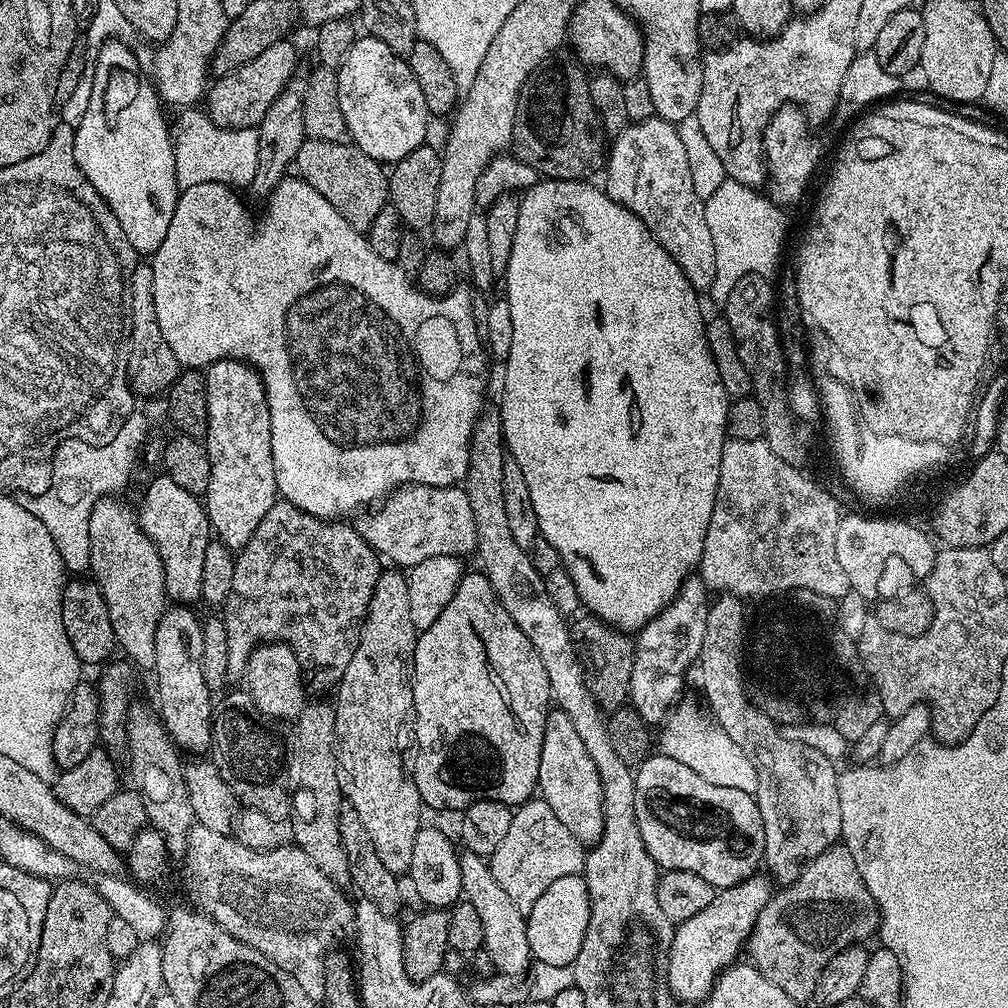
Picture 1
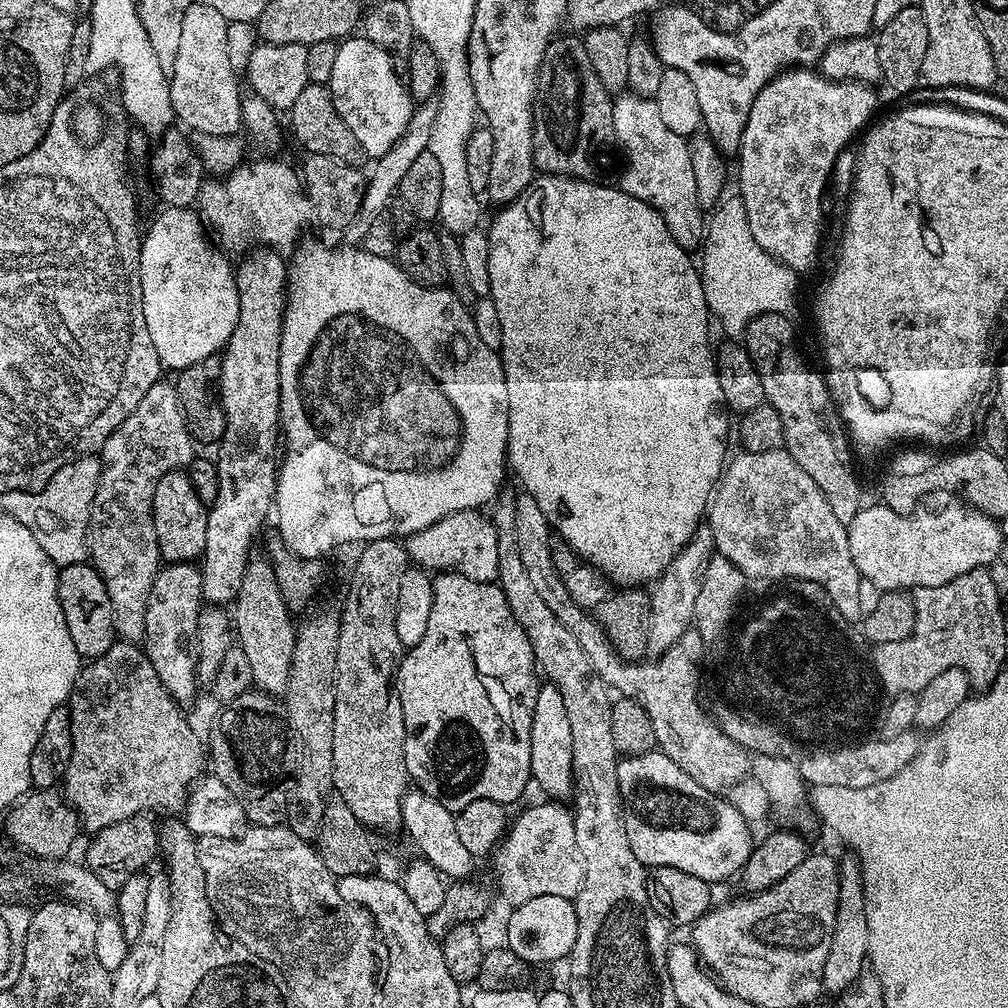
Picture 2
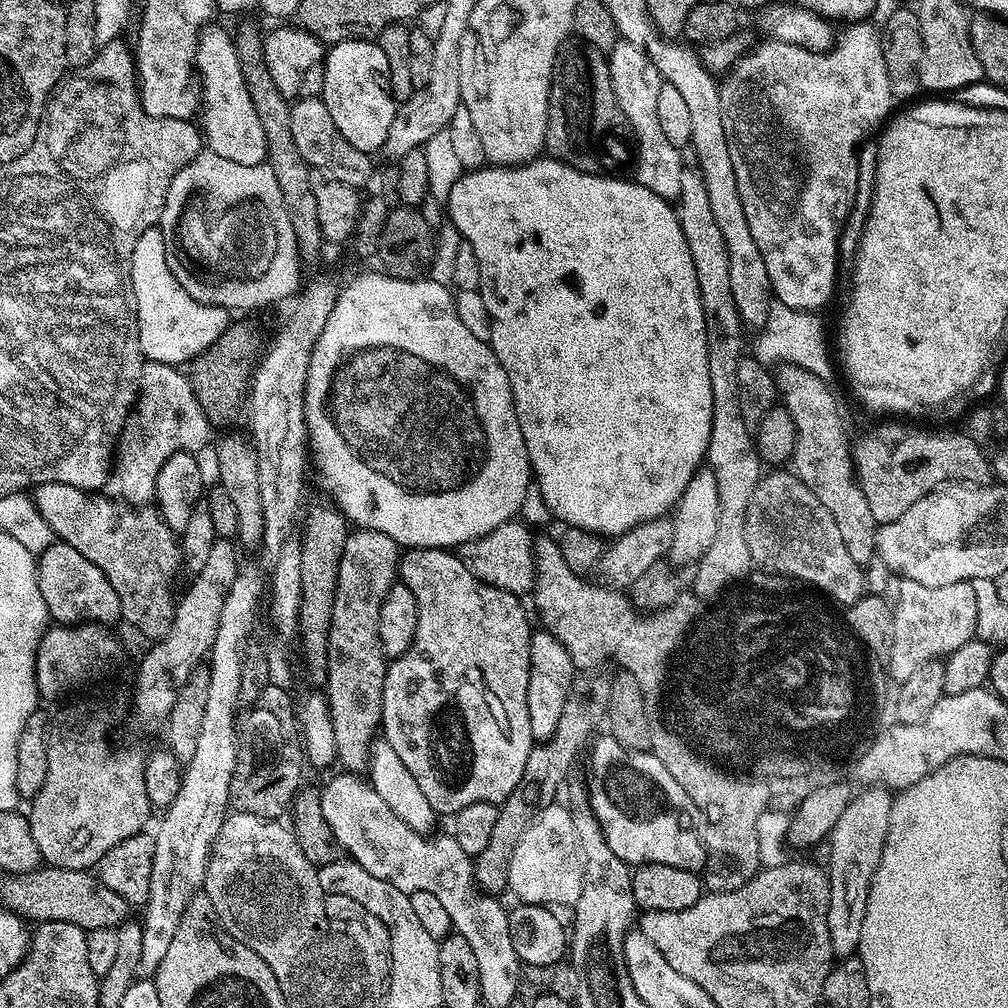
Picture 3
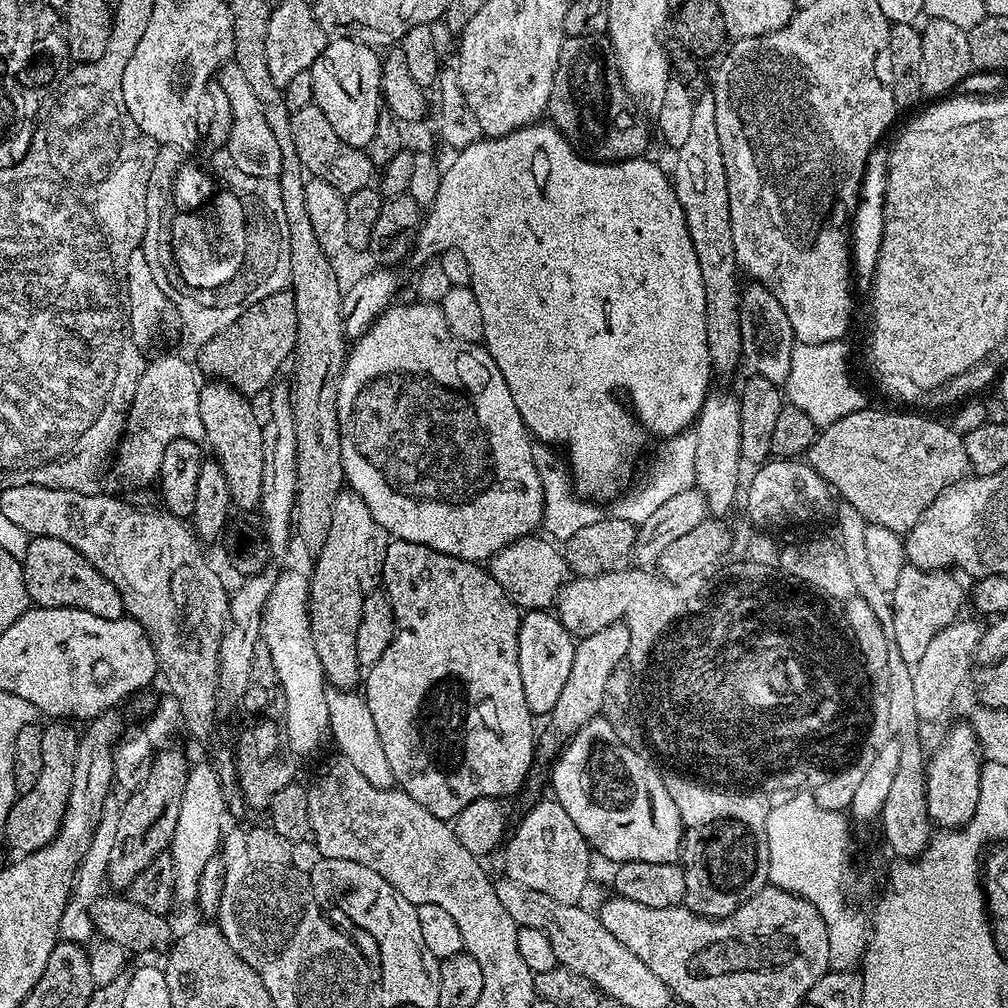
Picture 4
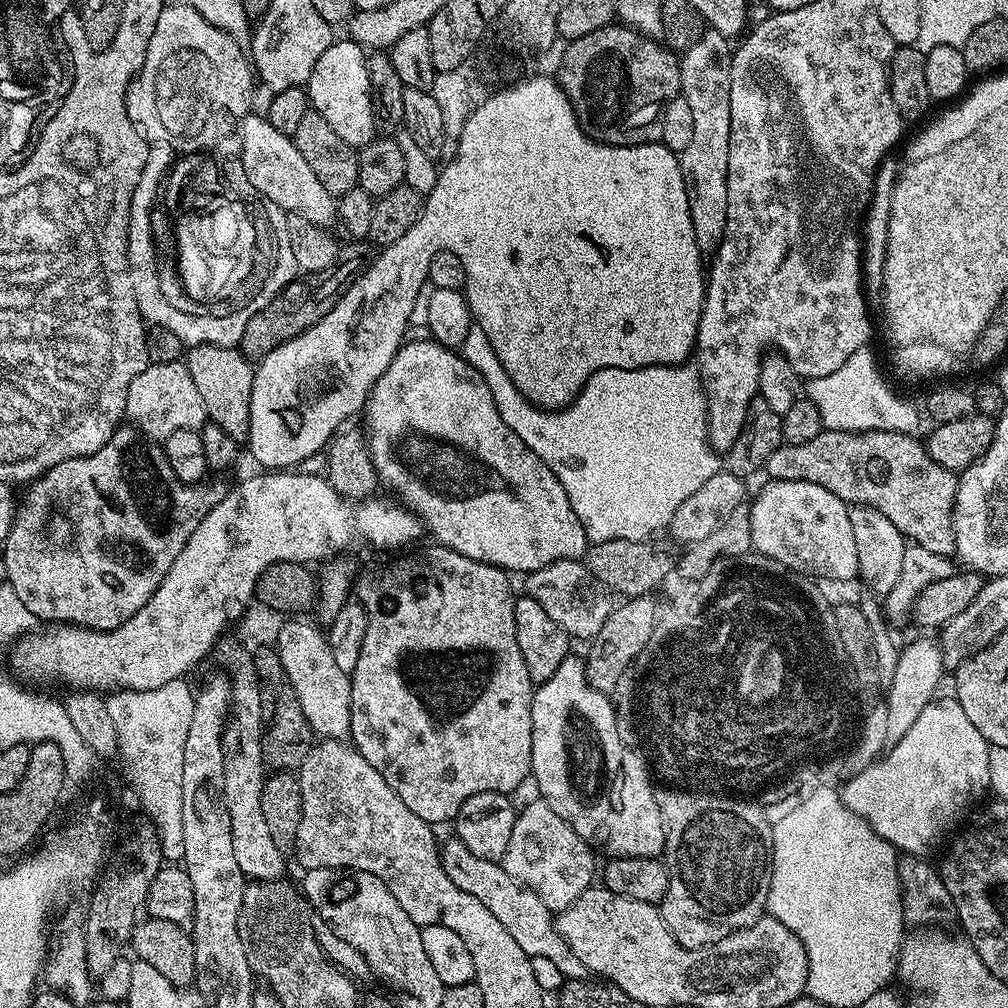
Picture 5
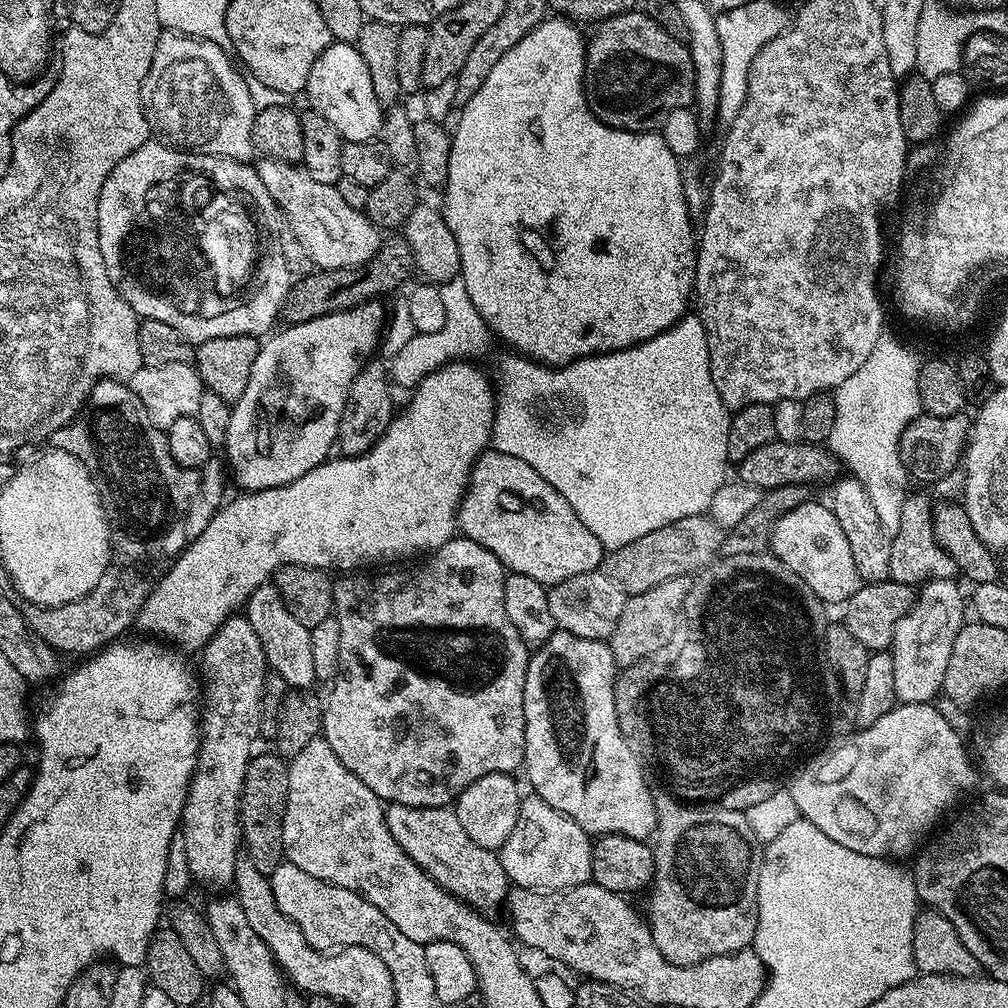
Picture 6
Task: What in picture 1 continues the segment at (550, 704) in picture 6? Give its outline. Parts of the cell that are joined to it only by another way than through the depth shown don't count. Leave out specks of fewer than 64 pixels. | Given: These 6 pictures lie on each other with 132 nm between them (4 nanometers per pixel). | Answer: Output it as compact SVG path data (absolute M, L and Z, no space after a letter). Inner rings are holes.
M659 754L643 760L634 775L634 814L638 830L642 830L642 842L646 842L646 850L657 866L664 870L690 870L690 874L706 878L717 890L757 875L764 858L764 831L753 793L730 790L730 786L714 786L714 782L706 782L702 774L694 774L690 766L682 766L682 762Z

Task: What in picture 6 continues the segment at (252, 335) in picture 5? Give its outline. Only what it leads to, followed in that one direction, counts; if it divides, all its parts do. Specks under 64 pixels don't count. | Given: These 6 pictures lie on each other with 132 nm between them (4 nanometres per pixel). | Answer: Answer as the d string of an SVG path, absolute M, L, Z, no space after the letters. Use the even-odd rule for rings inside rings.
M396 234L392 241L381 243L380 249L361 268L343 268L342 270L316 270L305 275L301 282L293 283L288 289L288 298L284 302L282 316L288 324L310 322L319 316L345 312L347 308L357 308L365 300L375 300L379 292L392 292L408 275L413 275L414 263L412 251L403 235Z

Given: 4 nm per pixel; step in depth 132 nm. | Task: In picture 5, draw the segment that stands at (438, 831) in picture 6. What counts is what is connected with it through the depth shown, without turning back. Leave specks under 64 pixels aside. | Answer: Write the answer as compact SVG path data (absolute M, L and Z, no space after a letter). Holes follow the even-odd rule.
M449 838L445 844L443 841L440 861L444 863L444 869L450 880L466 894L478 898L478 902L482 902L482 906L486 906L486 910L490 910L490 914L494 914L494 918L498 918L498 922L506 926L506 931L514 937L514 942L518 942L518 946L522 946L522 950L529 958L538 955L550 958L565 978L585 979L586 969L556 928L553 909L544 905L538 894L510 878L510 874L506 874L504 867L497 861L483 860L478 858L478 854L470 854L470 850L466 850L461 840Z

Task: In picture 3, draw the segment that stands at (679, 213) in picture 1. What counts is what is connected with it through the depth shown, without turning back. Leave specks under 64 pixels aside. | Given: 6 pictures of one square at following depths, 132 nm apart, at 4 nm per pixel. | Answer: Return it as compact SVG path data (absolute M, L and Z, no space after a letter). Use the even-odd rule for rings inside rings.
M621 39L607 53L610 82L614 86L614 98L618 98L618 106L622 106L622 114L630 122L636 135L636 167L634 179L636 183L646 186L646 190L654 190L658 198L669 202L680 199L682 190L682 174L686 167L681 149L675 148L662 131L658 123L658 90L662 83L654 62L650 62L648 53L634 46L626 39Z

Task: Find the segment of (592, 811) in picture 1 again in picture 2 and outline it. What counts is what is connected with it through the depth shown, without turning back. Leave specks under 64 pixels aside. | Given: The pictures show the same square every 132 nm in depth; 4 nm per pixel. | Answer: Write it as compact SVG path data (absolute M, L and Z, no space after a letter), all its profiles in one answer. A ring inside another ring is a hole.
M544 682L536 689L534 714L530 726L530 770L532 780L545 792L548 798L571 797L572 783L572 743L570 742L570 718L566 718L566 706L562 706L562 693L558 686Z

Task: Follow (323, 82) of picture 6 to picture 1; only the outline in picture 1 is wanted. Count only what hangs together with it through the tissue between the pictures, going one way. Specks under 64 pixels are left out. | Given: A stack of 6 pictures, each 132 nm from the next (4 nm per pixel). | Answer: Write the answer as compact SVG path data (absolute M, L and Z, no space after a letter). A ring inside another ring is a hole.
M361 35L336 69L336 77L338 106L342 106L351 143L370 154L370 158L391 166L429 139L430 113L418 87L418 78L414 78L407 59L390 50L386 42Z

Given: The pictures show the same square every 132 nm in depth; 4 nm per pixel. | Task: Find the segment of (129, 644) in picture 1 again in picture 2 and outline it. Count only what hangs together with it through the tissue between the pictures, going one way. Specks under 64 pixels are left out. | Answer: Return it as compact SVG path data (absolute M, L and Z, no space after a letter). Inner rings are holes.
M157 382L142 394L142 402L134 406L130 418L106 438L102 449L102 467L100 481L94 494L92 509L88 515L88 539L86 556L96 573L103 578L106 594L110 594L112 617L116 635L124 642L140 642L144 639L146 626L146 598L150 598L150 586L161 570L162 557L154 530L154 490L158 482L168 472L187 469L194 459L194 441L188 433L188 427L178 402L178 394L171 383Z

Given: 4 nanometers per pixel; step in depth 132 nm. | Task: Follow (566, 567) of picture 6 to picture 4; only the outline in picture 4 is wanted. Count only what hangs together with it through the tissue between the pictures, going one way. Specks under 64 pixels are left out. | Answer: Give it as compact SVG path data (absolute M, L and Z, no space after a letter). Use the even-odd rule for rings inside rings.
M393 303L372 323L371 328L351 345L344 361L344 369L336 384L336 405L338 406L338 430L342 442L342 466L347 487L359 494L362 502L370 506L370 514L388 531L389 537L425 544L439 552L457 556L473 562L487 562L497 556L506 546L523 536L531 536L544 522L544 487L538 474L538 466L532 453L533 437L510 398L510 386L502 378L502 370L490 358L487 348L471 344L458 338L446 326L439 303L399 304Z

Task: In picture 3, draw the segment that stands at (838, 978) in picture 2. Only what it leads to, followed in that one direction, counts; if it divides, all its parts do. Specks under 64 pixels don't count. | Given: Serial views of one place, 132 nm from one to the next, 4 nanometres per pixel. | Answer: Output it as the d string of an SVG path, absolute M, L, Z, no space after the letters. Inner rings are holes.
M868 786L857 791L846 810L842 810L842 818L838 818L831 836L827 837L828 925L833 957L847 958L859 949L862 918L866 918L866 898L874 870L882 858L893 799L893 793L883 786Z

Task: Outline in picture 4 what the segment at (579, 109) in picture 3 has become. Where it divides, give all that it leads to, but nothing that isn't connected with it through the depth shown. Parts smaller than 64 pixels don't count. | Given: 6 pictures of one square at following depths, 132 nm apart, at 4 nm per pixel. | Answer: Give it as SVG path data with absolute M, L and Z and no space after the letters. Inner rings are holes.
M607 35L569 36L558 54L554 86L550 90L547 119L582 156L601 164L639 160L648 148L648 128L636 117L616 65L616 55Z

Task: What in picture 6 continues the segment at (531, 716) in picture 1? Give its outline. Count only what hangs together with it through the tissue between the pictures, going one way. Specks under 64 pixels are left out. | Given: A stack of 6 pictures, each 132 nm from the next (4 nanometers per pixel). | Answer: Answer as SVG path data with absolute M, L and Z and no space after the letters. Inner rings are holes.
M460 534L451 540L447 540L441 548L436 549L425 560L428 561L425 564L418 565L417 568L400 566L397 572L388 572L392 570L356 570L351 574L341 575L344 577L341 580L337 579L333 583L332 603L334 605L334 615L338 622L338 630L340 631L340 637L338 638L338 666L336 667L336 675L330 684L332 689L328 692L328 704L326 700L322 708L322 738L326 742L330 742L330 750L334 750L334 754L338 754L338 762L342 762L342 766L346 766L346 770L350 770L350 774L362 778L362 782L366 782L366 786L370 786L370 790L374 790L374 794L382 802L405 804L415 808L446 808L460 797L462 790L466 790L466 786L470 786L470 782L478 782L478 778L486 778L486 774L498 774L499 772L512 774L523 765L524 743L526 742L526 734L524 733L524 727L526 726L524 691L526 690L526 670L528 669L530 648L529 645L524 643L523 638L518 634L518 630L514 630L514 625L510 623L510 618L506 614L506 598L504 597L506 569L504 564L498 558L494 558L494 554L490 554L490 550L486 550L486 546L482 546L478 542L469 540L467 536Z

